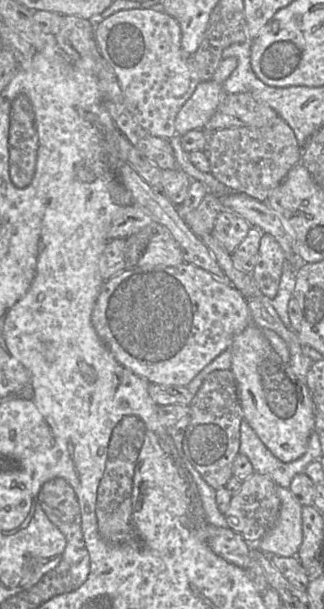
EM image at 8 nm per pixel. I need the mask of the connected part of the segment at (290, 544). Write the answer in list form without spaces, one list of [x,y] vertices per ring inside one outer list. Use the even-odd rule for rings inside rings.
[[[276,485],[280,510],[274,525],[255,543],[267,555],[296,556],[302,543],[302,505],[286,487]]]

